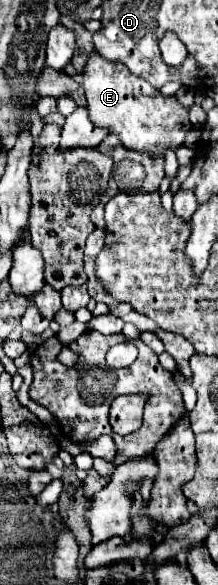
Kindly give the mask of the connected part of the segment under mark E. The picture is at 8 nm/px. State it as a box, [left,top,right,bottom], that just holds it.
[84,50,192,154]

